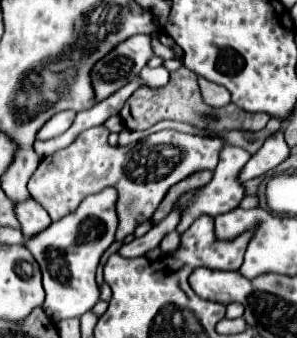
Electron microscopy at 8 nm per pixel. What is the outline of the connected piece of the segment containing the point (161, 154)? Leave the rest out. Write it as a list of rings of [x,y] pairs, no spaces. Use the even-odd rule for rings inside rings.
[[[103,125],[87,129],[69,147],[43,157],[39,167],[31,175],[27,189],[31,197],[45,207],[53,221],[75,211],[79,207],[79,201],[87,195],[95,195],[97,191],[107,187],[117,189],[117,241],[123,241],[133,233],[137,223],[153,215],[169,187],[197,171],[213,171],[219,161],[219,151],[225,145],[225,141],[221,139],[203,139],[197,135],[171,131],[169,141],[161,141],[159,137],[163,137],[163,133],[157,133],[127,147],[111,147],[107,143],[107,135],[109,131]],[[89,171],[93,171],[91,181]]]

